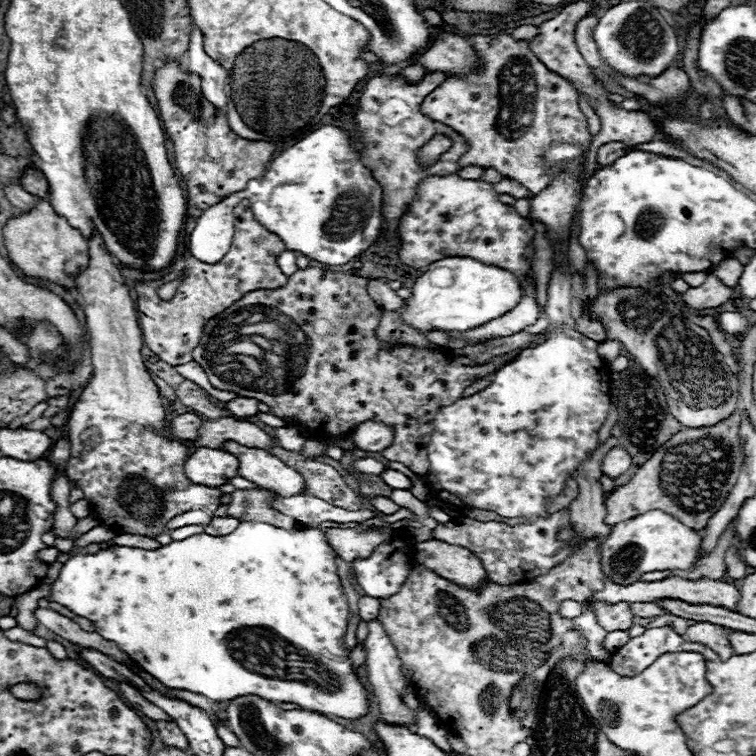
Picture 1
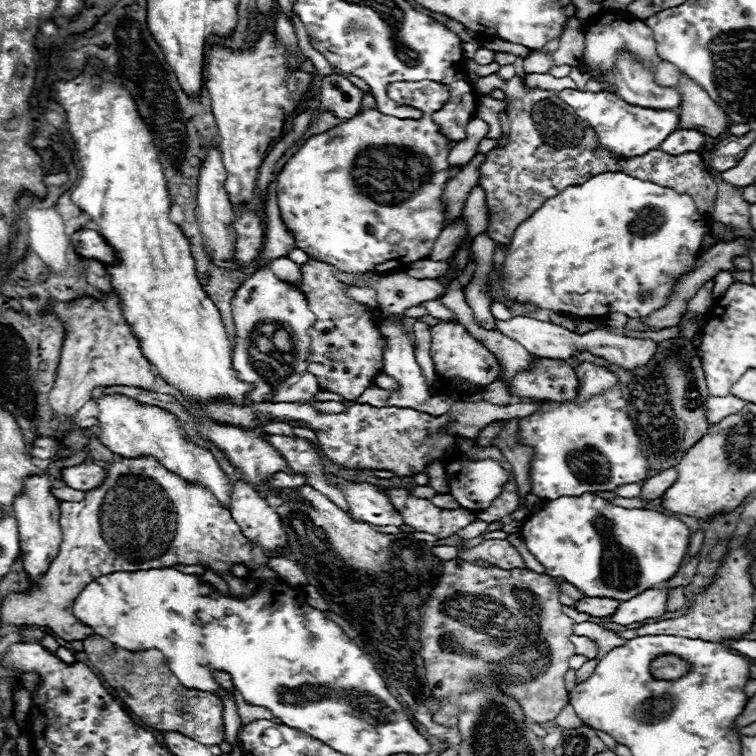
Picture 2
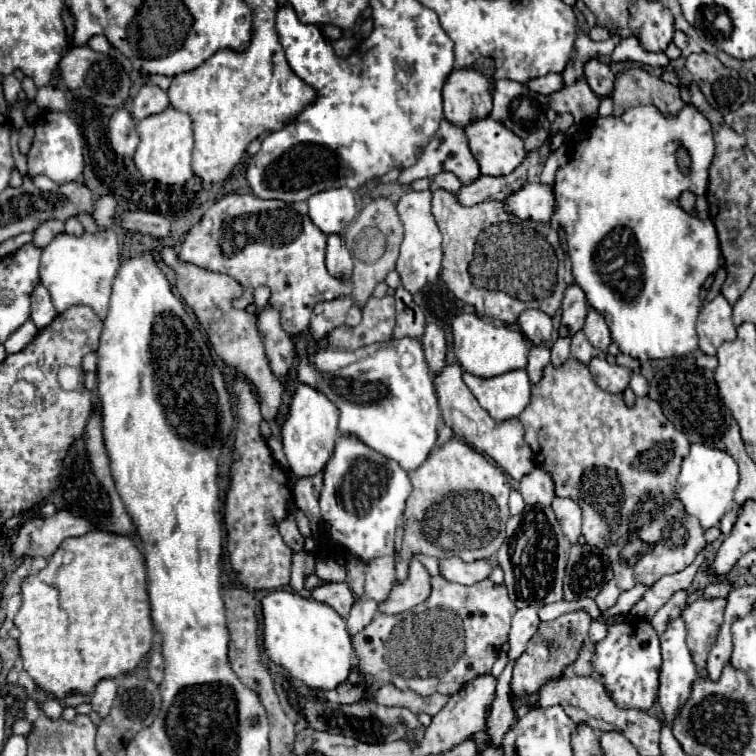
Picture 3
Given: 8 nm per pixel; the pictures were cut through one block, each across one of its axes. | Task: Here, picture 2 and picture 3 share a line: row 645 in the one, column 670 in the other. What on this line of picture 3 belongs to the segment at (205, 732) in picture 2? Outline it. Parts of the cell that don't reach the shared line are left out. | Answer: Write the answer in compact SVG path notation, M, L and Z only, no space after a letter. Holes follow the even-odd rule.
M626 68L614 80L612 90L614 114L620 116L626 108L638 104L654 104L664 114L676 114L684 106L678 96L678 88L674 84L662 82L656 76L650 76L644 68ZM672 110L672 112L666 112Z

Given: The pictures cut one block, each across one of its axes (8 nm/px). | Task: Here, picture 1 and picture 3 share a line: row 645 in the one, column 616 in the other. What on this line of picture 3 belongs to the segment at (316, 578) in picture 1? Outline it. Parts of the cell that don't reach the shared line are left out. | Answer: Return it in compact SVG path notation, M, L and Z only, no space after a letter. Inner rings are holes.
M646 104L646 106L634 106L624 110L622 116L598 116L590 128L586 130L584 138L580 138L576 142L576 146L570 150L570 160L566 166L558 168L556 172L556 180L552 184L554 190L554 198L556 198L556 210L554 210L554 220L562 226L562 230L566 232L566 242L568 242L568 256L572 260L572 274L574 274L574 282L584 290L588 306L594 308L596 312L600 312L604 316L604 320L608 322L612 340L618 344L622 354L628 354L632 358L640 358L640 360L650 360L650 358L670 358L670 356L686 356L690 352L694 352L698 348L698 336L696 336L696 318L702 306L700 300L700 288L704 284L704 280L714 274L720 264L722 264L722 254L718 248L718 236L716 236L716 228L710 220L698 220L694 216L690 216L688 212L682 210L678 198L684 190L690 190L694 194L704 194L706 186L708 186L708 166L714 158L714 134L712 134L712 126L708 122L708 118L692 104L684 104L678 114L674 116L666 116L664 112L660 112L656 106ZM678 148L684 148L690 154L692 166L690 166L690 174L682 174L678 164L676 164L676 152Z

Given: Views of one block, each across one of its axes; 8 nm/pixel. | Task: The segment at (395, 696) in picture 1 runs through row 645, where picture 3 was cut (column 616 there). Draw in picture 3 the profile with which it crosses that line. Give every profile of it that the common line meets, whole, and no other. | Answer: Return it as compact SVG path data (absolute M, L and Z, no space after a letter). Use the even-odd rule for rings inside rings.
M592 358L588 364L594 382L606 392L622 392L628 386L632 370L622 368L618 364L610 366L604 358Z

